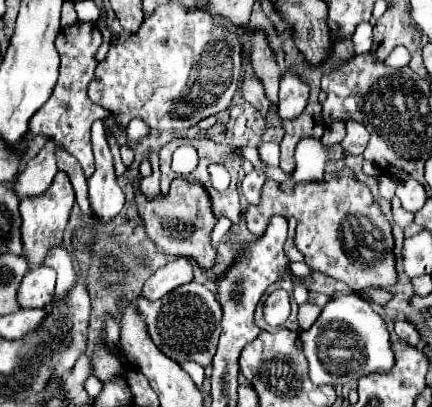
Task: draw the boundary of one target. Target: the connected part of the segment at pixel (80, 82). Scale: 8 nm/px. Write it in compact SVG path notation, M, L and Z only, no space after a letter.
M74 23L70 27L64 27L56 37L56 49L60 53L60 77L54 87L52 97L48 103L44 103L42 109L36 111L36 115L30 119L30 131L34 135L44 135L54 141L58 141L62 147L66 147L68 153L72 153L86 177L94 173L94 155L92 155L92 143L90 143L90 127L96 119L104 119L106 113L104 107L92 103L88 99L88 83L94 77L96 69L96 51L102 45L102 35L94 23Z

